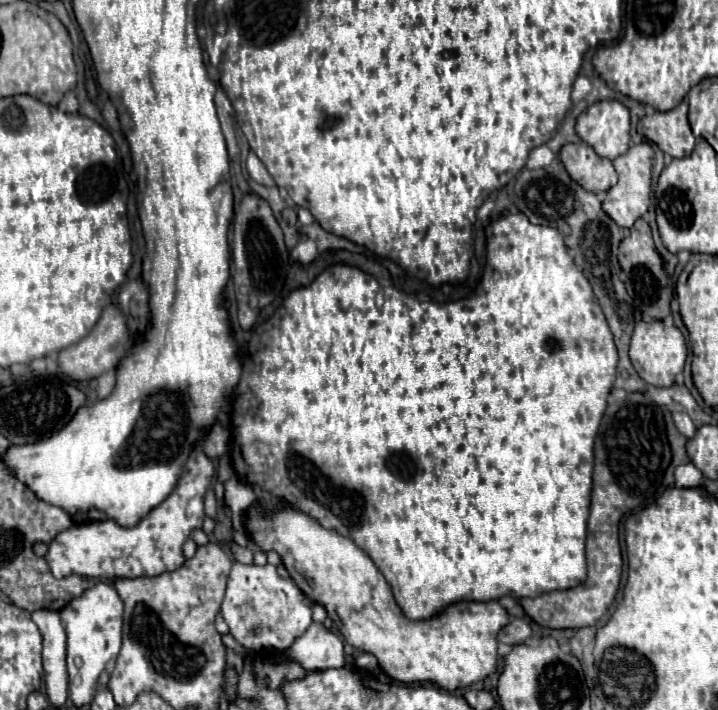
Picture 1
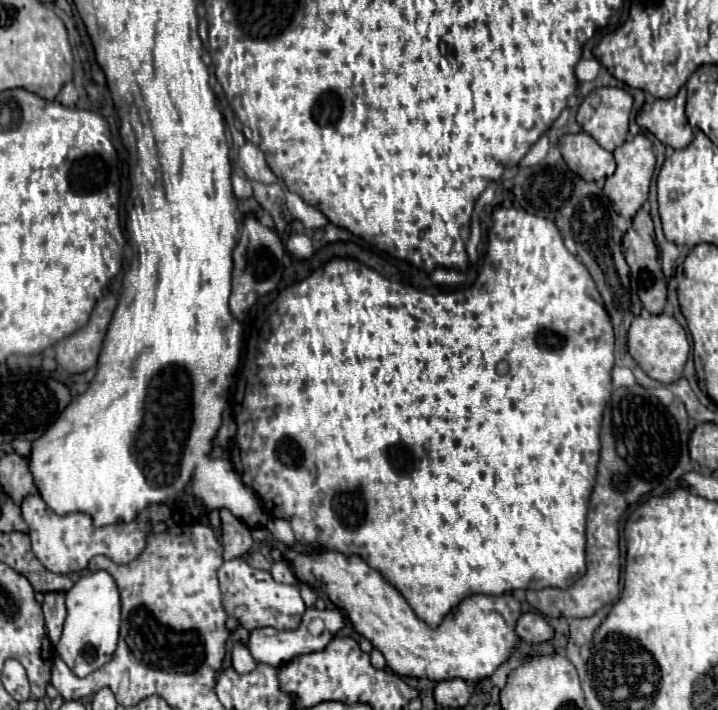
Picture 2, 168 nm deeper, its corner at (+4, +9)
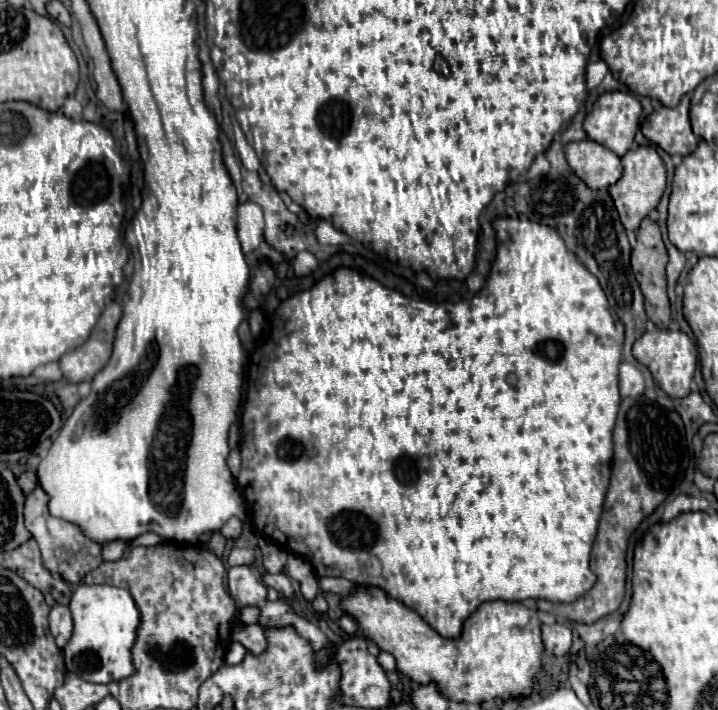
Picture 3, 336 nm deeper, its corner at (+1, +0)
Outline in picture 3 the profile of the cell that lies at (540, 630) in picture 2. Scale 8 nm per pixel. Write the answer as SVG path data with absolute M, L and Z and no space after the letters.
M555 622L551 626L543 626L543 644L545 644L545 654L553 654L553 656L567 656L571 642L573 642L573 634L571 628Z

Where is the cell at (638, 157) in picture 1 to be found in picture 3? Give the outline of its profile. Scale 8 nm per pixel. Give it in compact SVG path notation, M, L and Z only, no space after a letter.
M639 146L637 150L629 150L623 158L623 176L609 188L611 198L615 202L615 208L619 212L621 224L627 230L637 230L641 220L653 210L657 208L665 186L667 186L667 172L665 172L665 164L661 160L661 156L657 154L657 150L653 146Z

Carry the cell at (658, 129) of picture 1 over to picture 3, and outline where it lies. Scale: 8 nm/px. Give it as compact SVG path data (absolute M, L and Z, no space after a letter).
M683 96L675 108L661 106L649 114L641 124L641 132L667 154L691 154L697 148L697 138L689 124L689 96Z

